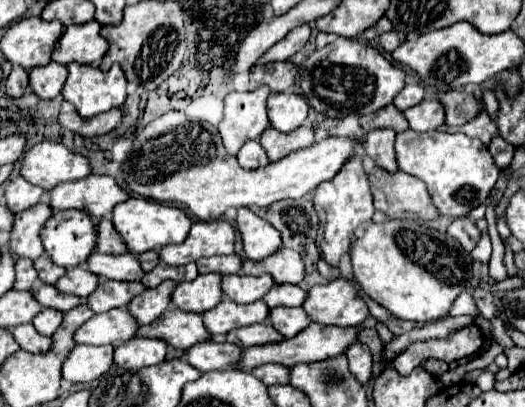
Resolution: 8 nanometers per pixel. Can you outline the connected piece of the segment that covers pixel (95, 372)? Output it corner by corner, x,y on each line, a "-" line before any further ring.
78,344
70,358
62,366
62,376
72,382
92,382
106,374
106,370
114,364
114,346
86,346

